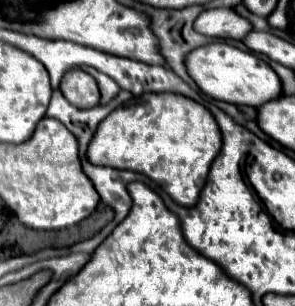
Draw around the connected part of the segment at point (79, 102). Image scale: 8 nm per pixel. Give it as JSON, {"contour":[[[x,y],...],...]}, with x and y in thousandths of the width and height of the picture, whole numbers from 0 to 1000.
{"contour":[[[271,222],[224,235],[224,248],[203,268],[203,301],[258,353],[312,353],[339,327],[325,261]]]}

